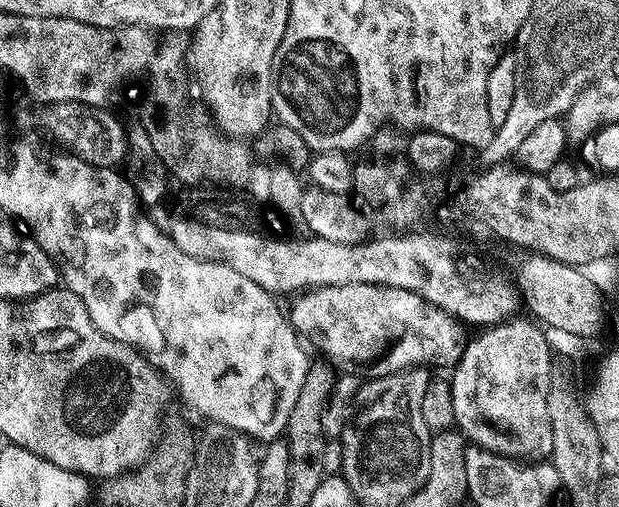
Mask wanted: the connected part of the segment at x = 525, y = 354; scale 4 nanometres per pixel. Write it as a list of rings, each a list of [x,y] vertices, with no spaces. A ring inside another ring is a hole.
[[[508,319],[486,328],[479,337],[473,341],[470,340],[465,346],[465,351],[461,358],[457,360],[456,365],[452,366],[451,373],[451,395],[453,396],[453,419],[456,428],[472,444],[478,445],[480,449],[486,449],[492,453],[498,453],[500,457],[507,457],[520,463],[541,463],[550,456],[552,451],[552,427],[550,416],[547,413],[547,395],[548,395],[548,376],[551,370],[551,361],[553,353],[549,349],[549,341],[545,338],[546,330],[540,324],[529,321],[517,321],[518,319]]]

